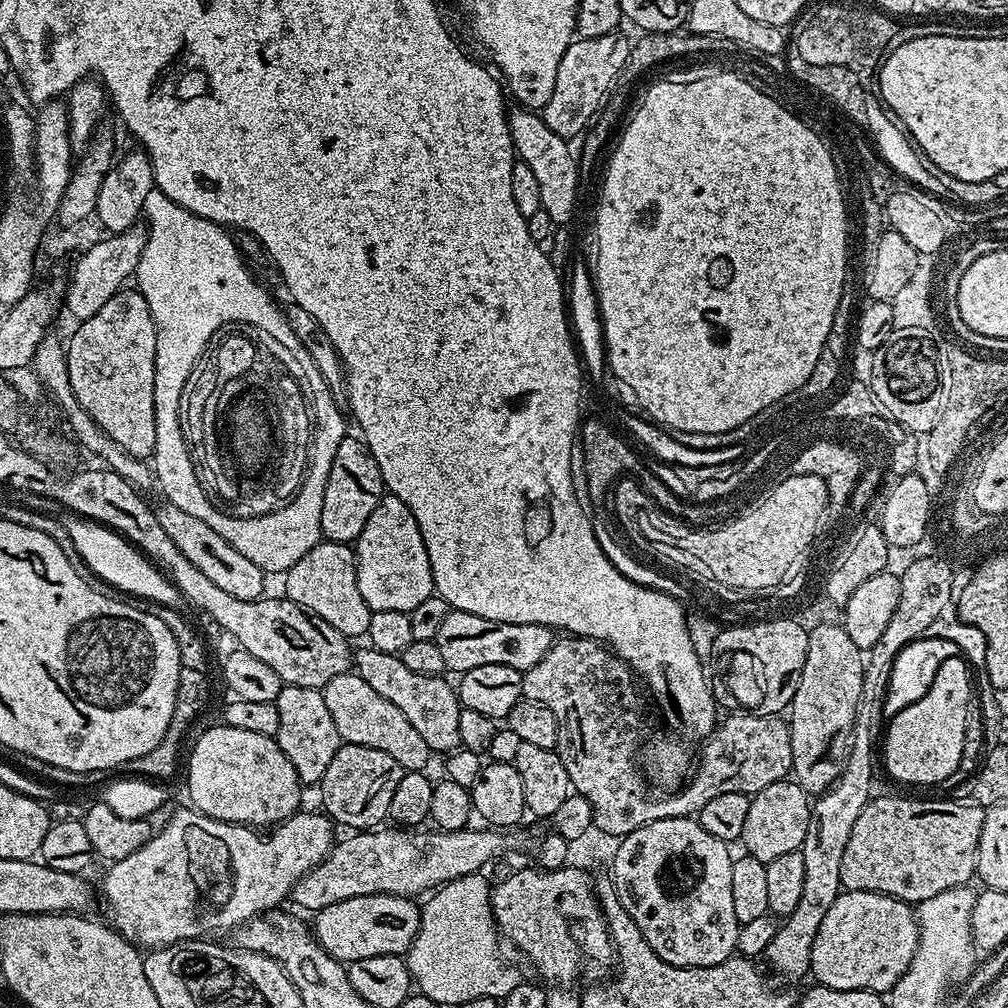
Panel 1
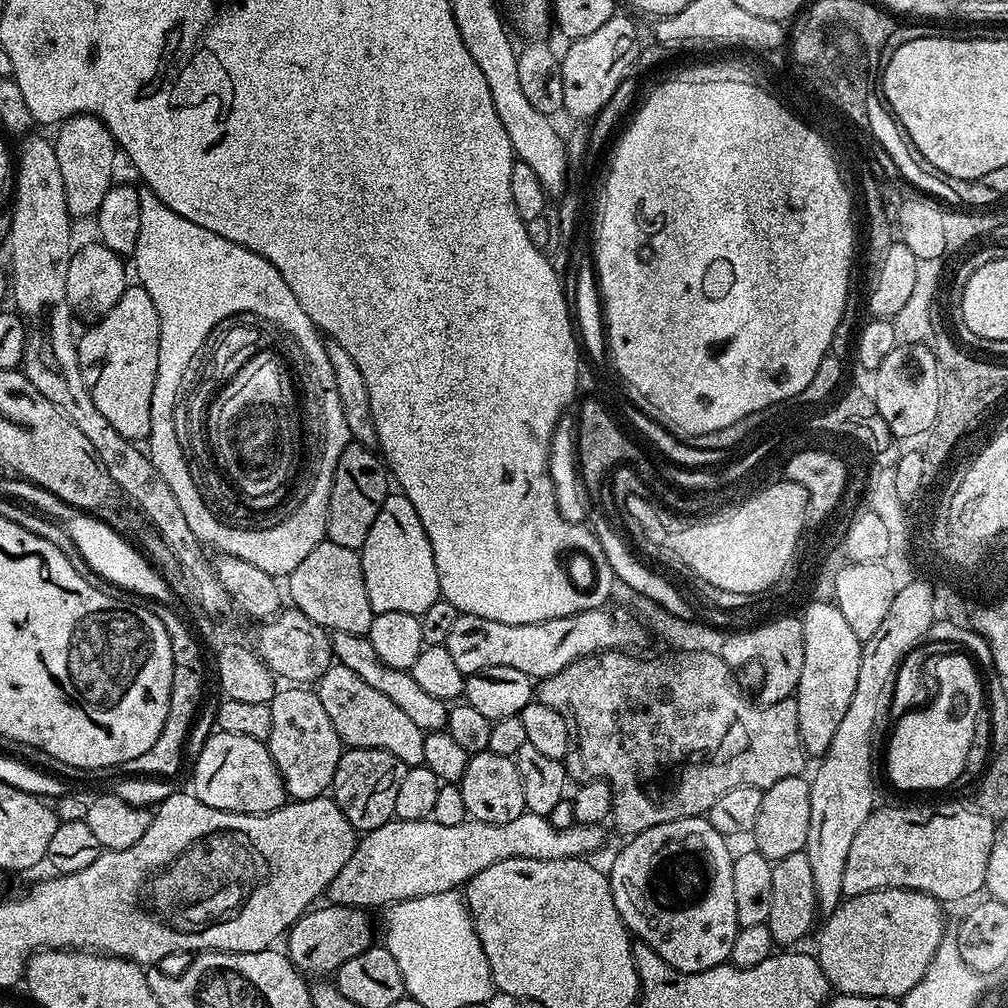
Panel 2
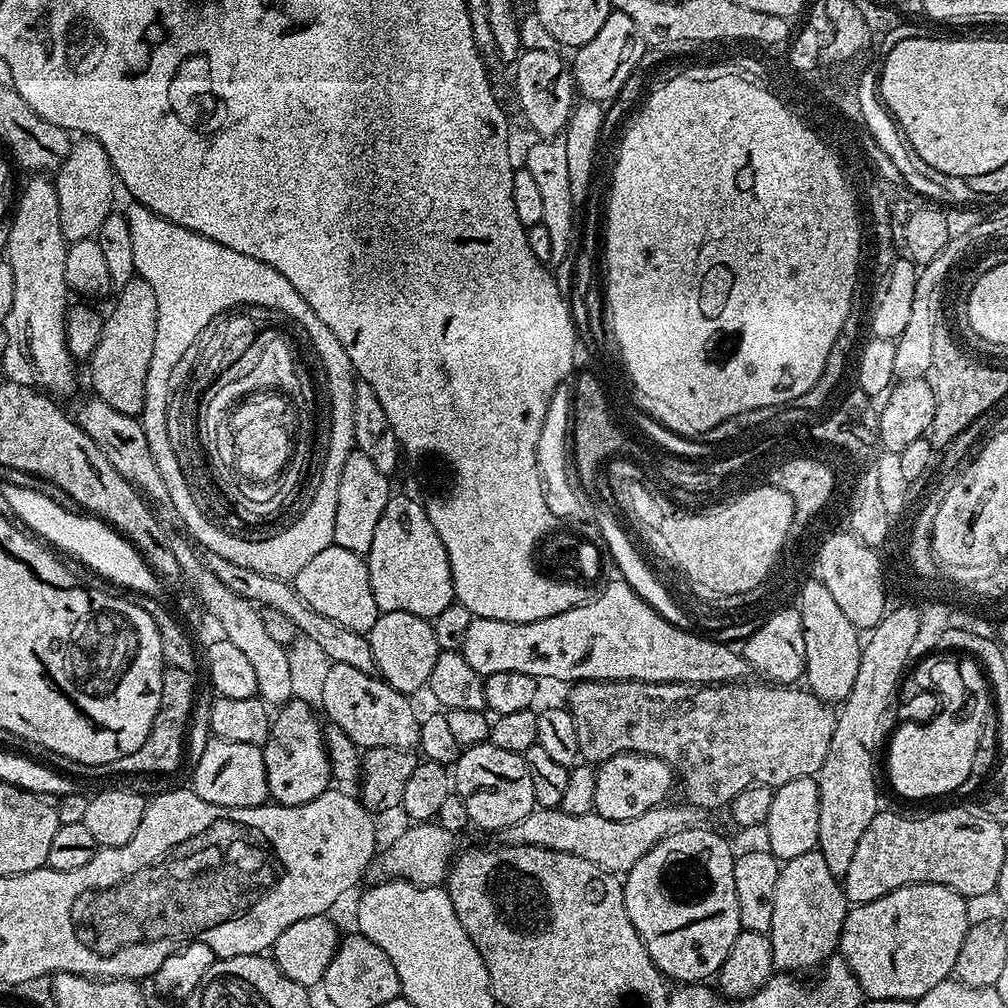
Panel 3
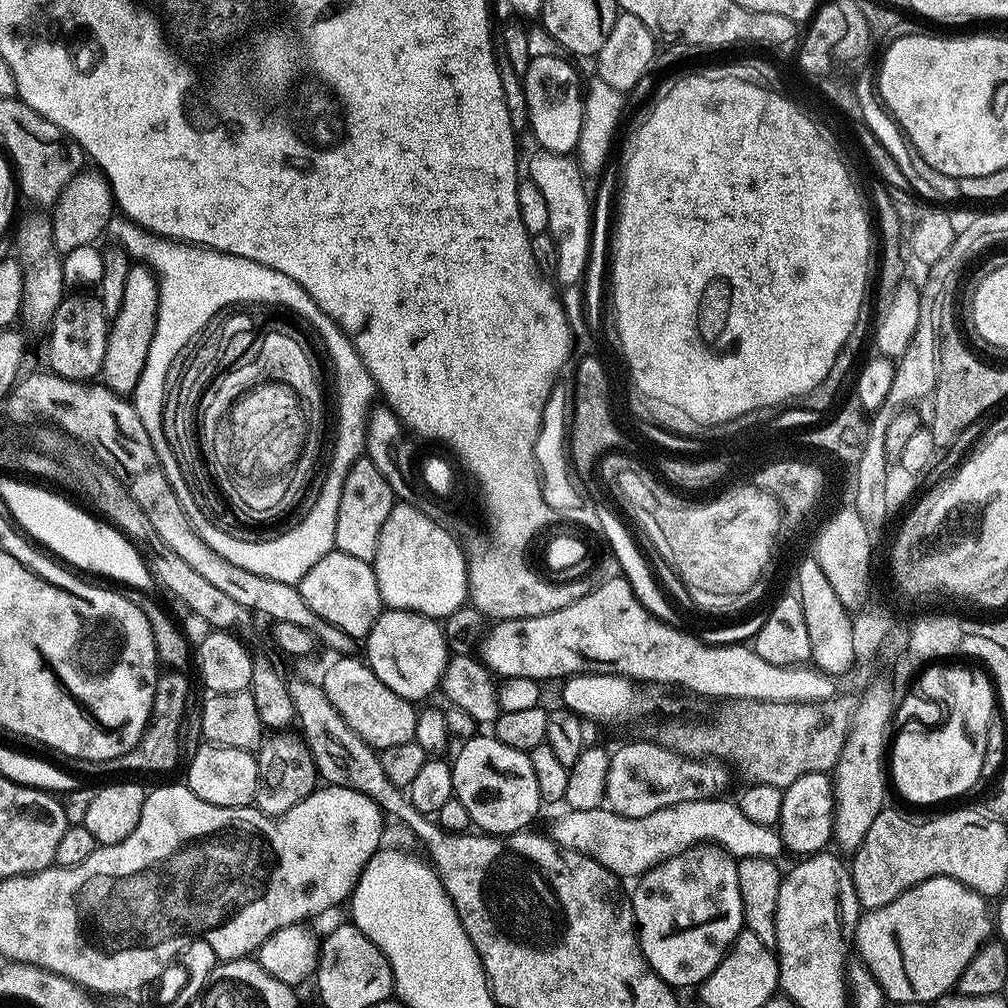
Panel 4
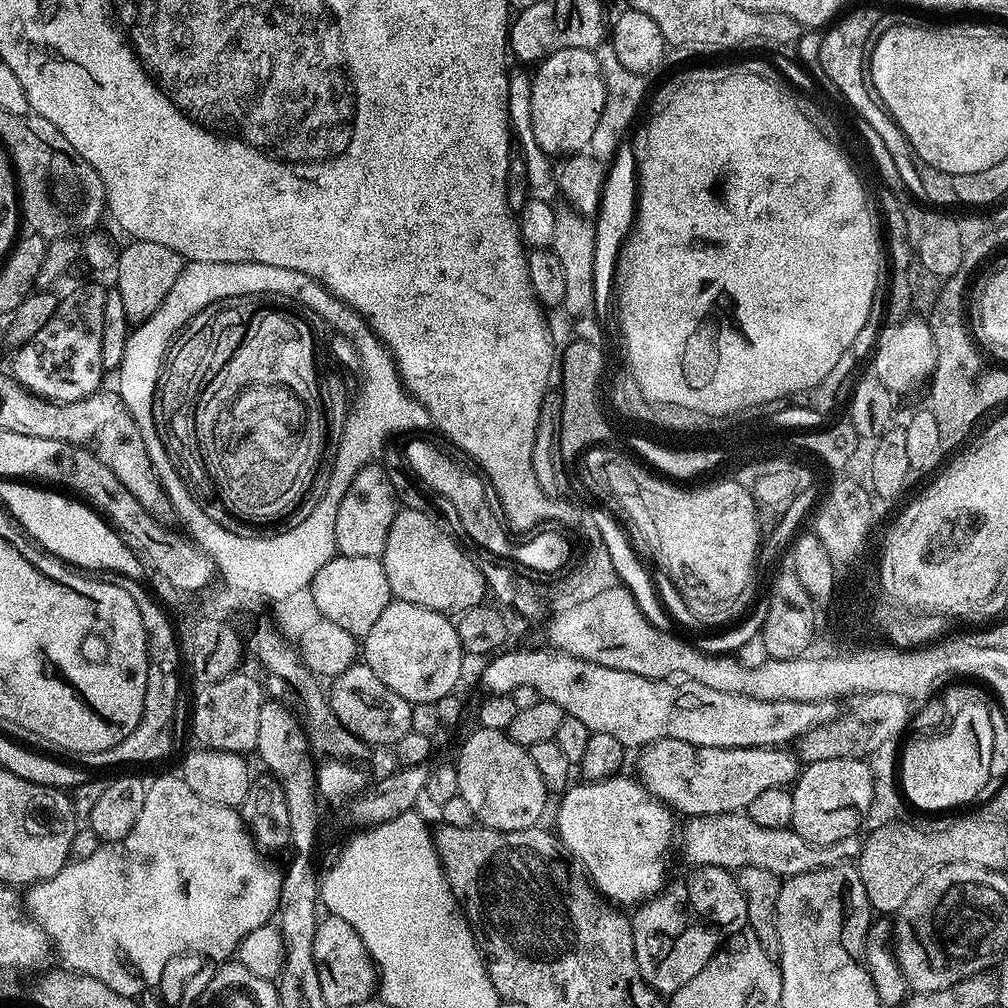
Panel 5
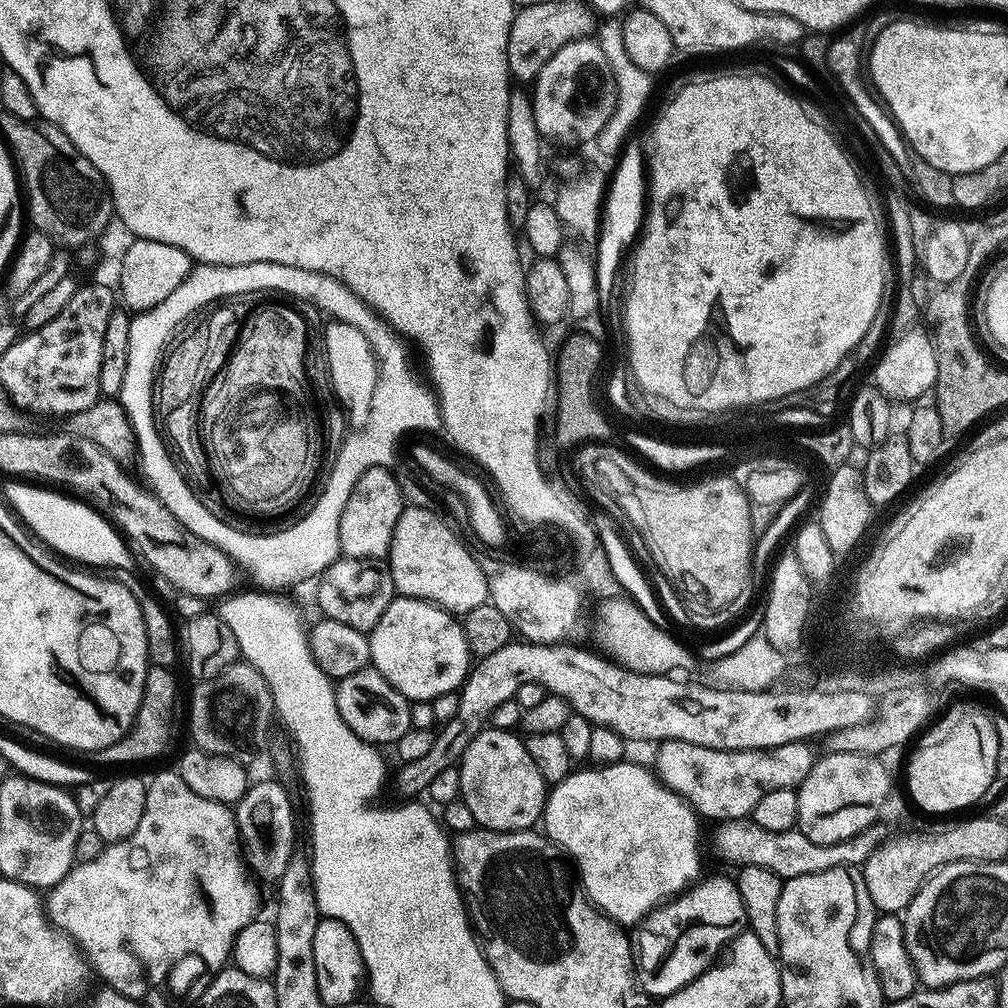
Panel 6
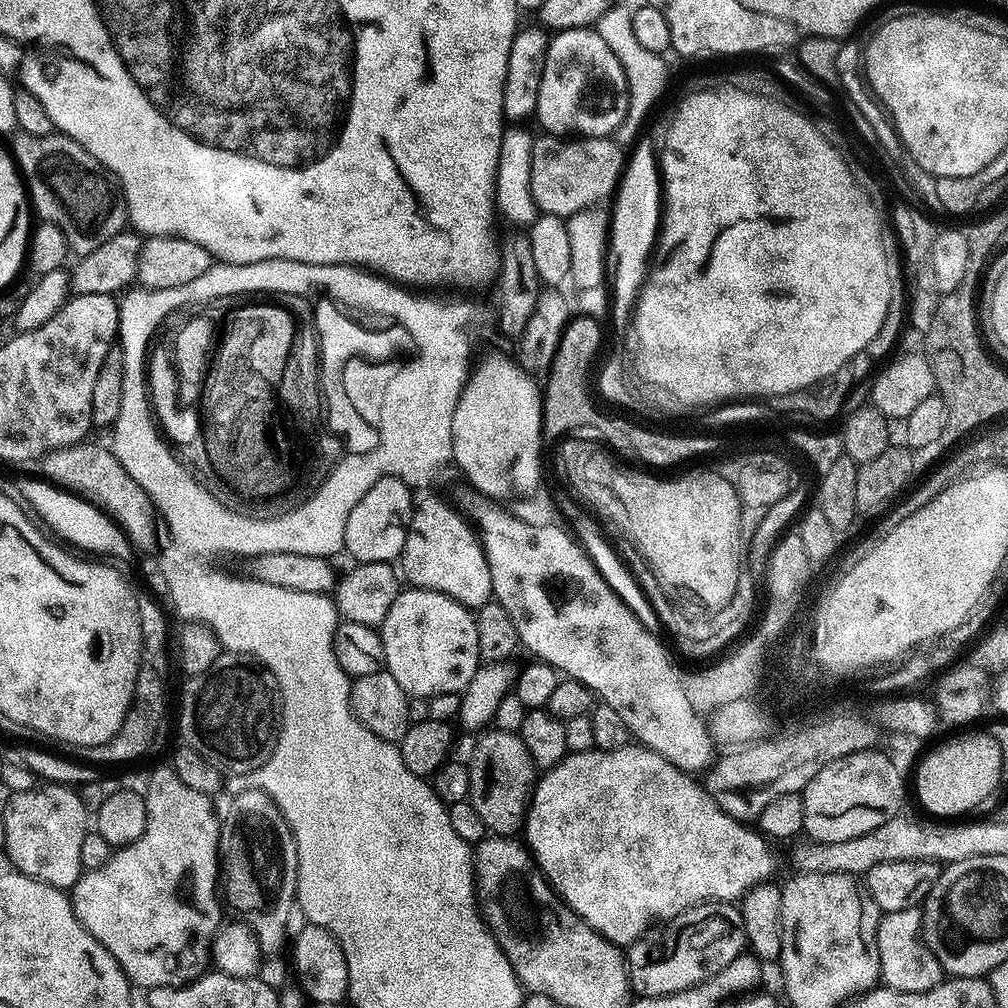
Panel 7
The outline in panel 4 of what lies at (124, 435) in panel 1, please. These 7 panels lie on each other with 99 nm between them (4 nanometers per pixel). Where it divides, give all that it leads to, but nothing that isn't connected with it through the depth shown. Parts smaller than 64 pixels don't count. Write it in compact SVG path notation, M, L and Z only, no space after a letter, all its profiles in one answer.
M133 263L126 274L126 290L122 294L122 310L118 310L118 314L111 317L110 320L106 358L102 369L103 383L114 392L128 394L136 385L156 329L159 297L160 281L157 273L147 263Z

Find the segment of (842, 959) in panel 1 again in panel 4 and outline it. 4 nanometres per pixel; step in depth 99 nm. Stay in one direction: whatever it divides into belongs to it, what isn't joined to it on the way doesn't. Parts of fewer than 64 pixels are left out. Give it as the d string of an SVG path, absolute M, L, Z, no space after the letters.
M935 876L910 890L898 894L894 902L865 911L856 927L855 951L868 965L868 971L880 984L885 997L896 1004L928 1004L947 996L962 978L962 970L970 966L977 949L989 943L994 932L994 916L988 913L989 901L970 886L950 876Z

